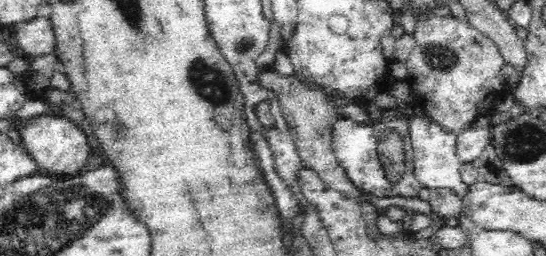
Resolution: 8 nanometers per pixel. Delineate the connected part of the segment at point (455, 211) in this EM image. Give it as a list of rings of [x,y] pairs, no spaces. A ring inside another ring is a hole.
[[[430,189],[430,197],[427,200],[437,214],[437,220],[417,232],[417,237],[430,237],[437,232],[447,218],[459,217],[462,214],[462,198],[453,189]]]

